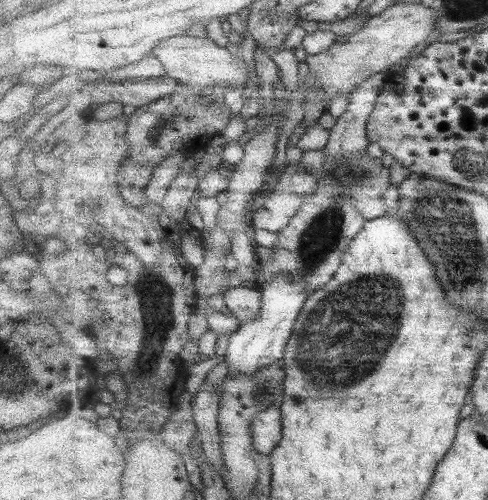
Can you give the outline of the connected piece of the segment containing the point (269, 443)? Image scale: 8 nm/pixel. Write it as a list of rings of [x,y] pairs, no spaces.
[[[282,402],[268,407],[254,419],[253,433],[256,449],[272,456],[284,438],[284,419]]]

